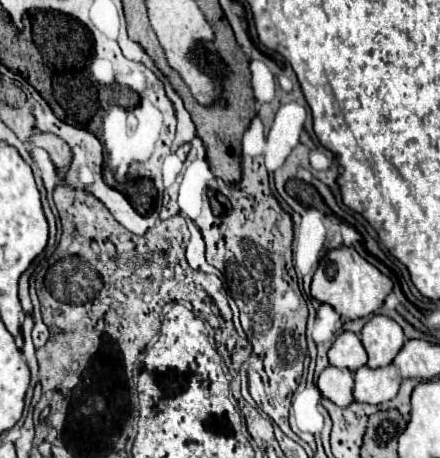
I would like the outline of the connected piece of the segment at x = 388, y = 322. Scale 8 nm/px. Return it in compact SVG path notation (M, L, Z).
M374 314L360 332L360 338L368 352L368 366L388 366L404 344L404 332L388 316Z

